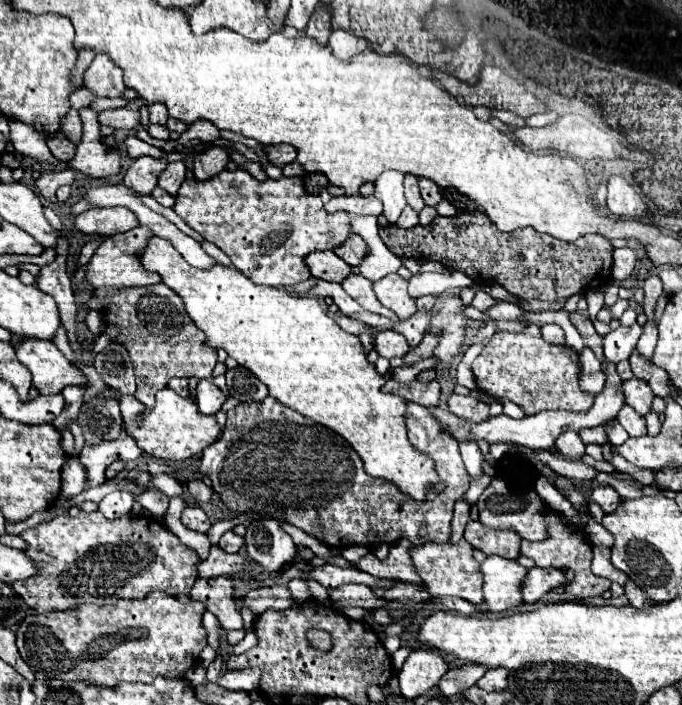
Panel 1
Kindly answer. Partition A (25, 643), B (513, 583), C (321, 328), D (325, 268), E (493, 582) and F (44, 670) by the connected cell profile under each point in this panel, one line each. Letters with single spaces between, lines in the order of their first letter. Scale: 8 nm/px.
A F
B E
C
D

